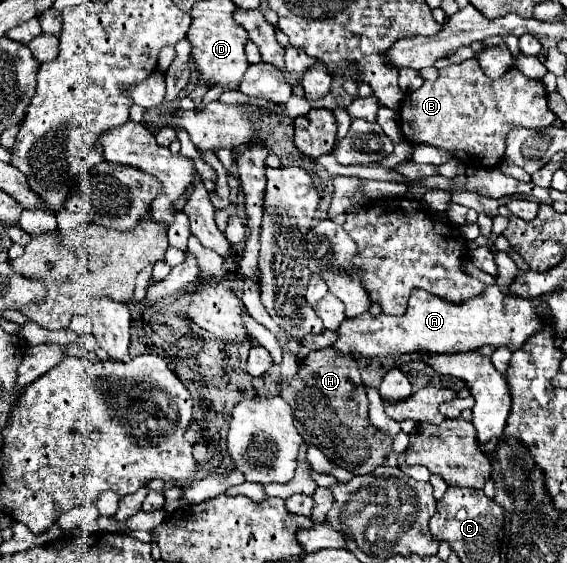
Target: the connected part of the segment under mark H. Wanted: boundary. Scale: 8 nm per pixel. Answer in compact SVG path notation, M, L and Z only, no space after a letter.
M331 347L311 351L295 377L279 381L277 387L279 395L291 405L295 427L305 443L321 449L339 467L351 469L355 475L365 475L379 465L397 465L397 453L391 449L389 437L365 421L369 403L353 357L341 357Z

